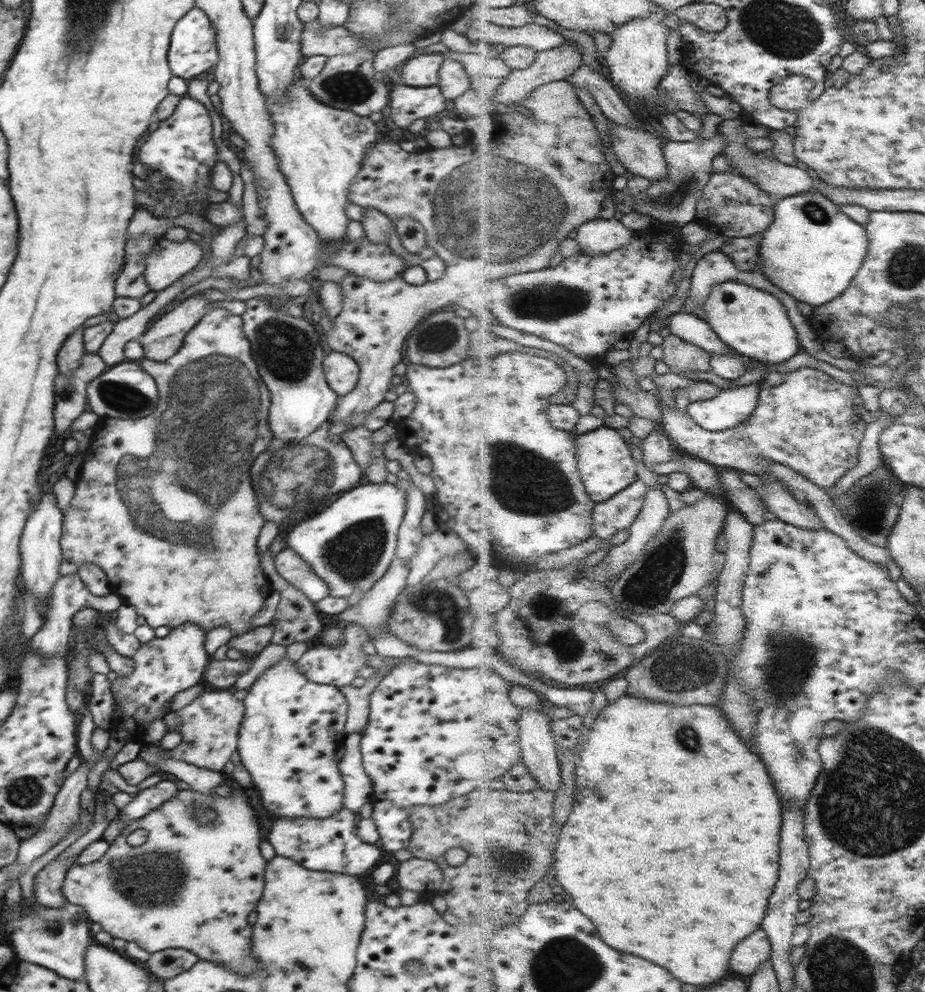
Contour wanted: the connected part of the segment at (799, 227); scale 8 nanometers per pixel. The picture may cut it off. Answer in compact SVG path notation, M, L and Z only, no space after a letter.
M810 190L810 192L800 192L792 196L788 196L785 199L779 199L776 202L776 221L773 222L773 226L764 234L765 240L761 245L761 261L763 264L763 273L765 276L781 290L785 291L788 295L795 297L798 301L809 303L814 308L818 306L825 306L830 302L845 295L851 288L854 279L857 278L858 273L865 265L865 261L869 257L869 250L872 247L872 241L870 241L869 233L864 225L858 224L854 218L850 218L844 210L841 210L841 205L836 204L832 198L826 195L820 190Z

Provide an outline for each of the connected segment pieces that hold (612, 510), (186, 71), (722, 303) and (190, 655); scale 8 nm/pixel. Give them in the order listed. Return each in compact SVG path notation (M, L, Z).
M638 479L620 495L597 503L594 534L609 543L612 536L622 532L622 529L632 528L642 513L650 488L646 482Z
M194 8L187 12L186 16L182 16L172 30L171 42L167 52L168 64L172 74L189 81L218 63L219 54L215 33L212 22L202 9Z
M730 280L716 287L705 308L708 320L728 346L754 361L770 365L786 362L804 351L798 330L794 328L788 308L780 298L740 280Z
M184 623L172 628L164 638L153 638L150 642L143 643L135 653L129 655L134 660L134 669L126 677L117 676L112 681L111 691L113 694L113 717L112 729L122 727L128 733L127 741L142 742L144 732L149 728L151 722L163 719L165 710L171 708L172 700L178 692L196 686L203 680L208 663L212 660L206 652L206 631L198 624Z

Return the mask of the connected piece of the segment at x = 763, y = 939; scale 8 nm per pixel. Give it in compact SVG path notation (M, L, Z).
M763 928L754 932L750 940L744 940L738 946L738 952L734 952L734 973L755 975L762 963L773 959L774 946L770 940L770 934Z

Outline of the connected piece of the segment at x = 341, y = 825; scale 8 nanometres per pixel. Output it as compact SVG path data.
M342 808L330 818L282 818L272 824L272 832L266 838L277 856L295 860L313 871L330 871L349 875L364 874L383 858L378 844L363 842L356 834L358 814Z

